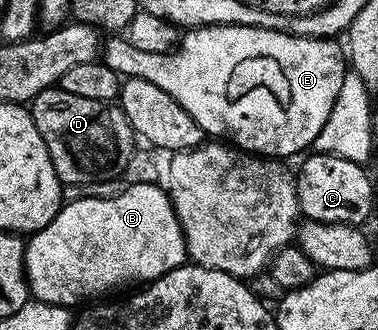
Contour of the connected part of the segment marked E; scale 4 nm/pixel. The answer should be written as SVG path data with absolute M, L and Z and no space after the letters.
M217 23L216 25L195 27L187 30L185 34L181 36L178 46L168 51L145 51L144 49L136 49L130 43L129 38L110 37L105 40L104 46L100 52L100 59L101 62L108 65L108 69L112 69L119 77L152 81L152 85L164 89L164 93L168 93L168 97L172 97L176 100L192 117L192 121L196 121L196 123L200 125L202 131L207 136L217 137L227 144L256 155L287 157L286 155L294 155L297 151L303 150L302 152L305 152L307 148L313 144L314 138L320 133L320 129L324 129L324 121L328 121L328 117L332 113L332 105L336 105L336 93L340 93L340 85L348 73L348 63L344 58L343 48L339 46L339 44L338 48L334 43L337 42L330 37L314 39L310 35L289 35L287 31L273 31L272 29L253 27L252 25Z

